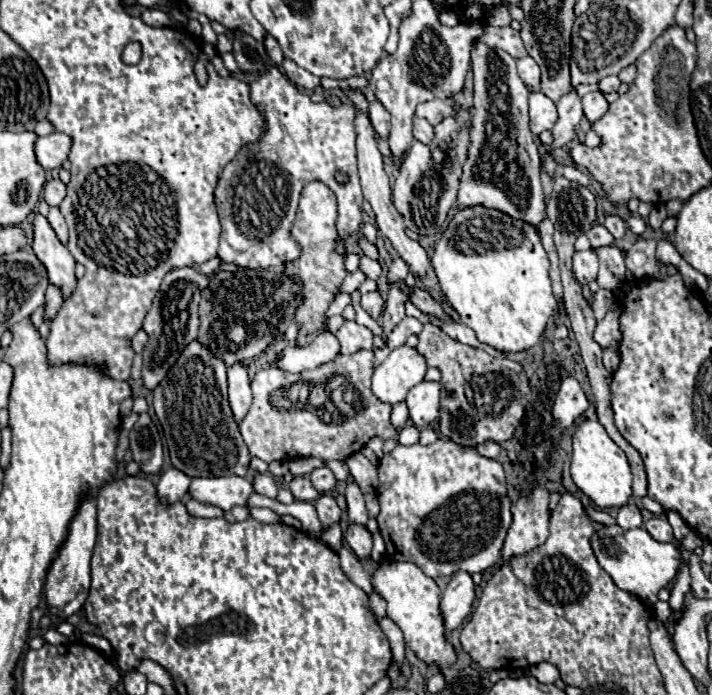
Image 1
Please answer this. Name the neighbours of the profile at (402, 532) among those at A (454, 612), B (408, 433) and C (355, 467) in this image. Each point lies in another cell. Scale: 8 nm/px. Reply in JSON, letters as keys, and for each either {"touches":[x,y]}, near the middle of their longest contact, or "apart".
{"A":{"touches":[463,573]},"B":{"touches":[408,445]},"C":{"touches":[377,480]}}

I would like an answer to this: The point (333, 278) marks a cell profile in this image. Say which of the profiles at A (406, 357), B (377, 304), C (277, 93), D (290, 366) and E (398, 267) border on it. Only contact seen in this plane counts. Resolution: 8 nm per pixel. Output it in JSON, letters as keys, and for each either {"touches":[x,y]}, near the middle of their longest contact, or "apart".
{"A":"apart","B":"apart","C":{"touches":[296,215]},"D":{"touches":[310,341]},"E":"apart"}

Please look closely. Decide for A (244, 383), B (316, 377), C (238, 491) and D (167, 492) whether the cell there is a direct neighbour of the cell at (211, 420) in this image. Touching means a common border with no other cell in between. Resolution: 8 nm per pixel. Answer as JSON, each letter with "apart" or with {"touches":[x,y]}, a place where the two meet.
{"A":{"touches":[228,397]},"B":{"touches":[244,439]},"C":{"touches":[219,476]},"D":{"touches":[182,471]}}

